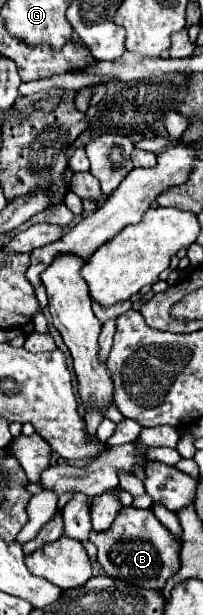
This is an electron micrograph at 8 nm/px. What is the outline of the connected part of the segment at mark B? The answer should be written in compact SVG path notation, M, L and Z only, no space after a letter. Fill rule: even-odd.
M123 507L115 517L113 525L105 531L91 531L89 539L97 545L97 559L105 573L113 579L123 579L127 583L145 589L163 589L165 581L175 575L181 567L179 547L181 543L159 523L151 509Z

